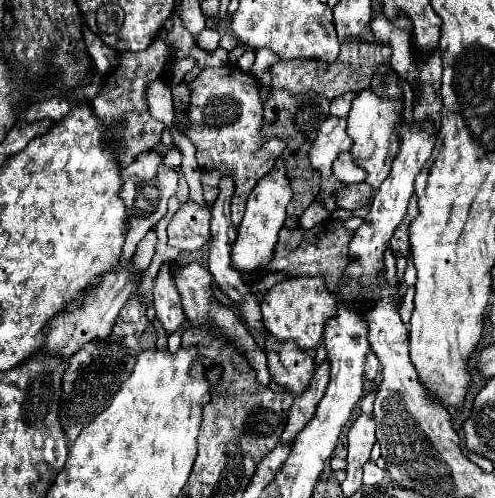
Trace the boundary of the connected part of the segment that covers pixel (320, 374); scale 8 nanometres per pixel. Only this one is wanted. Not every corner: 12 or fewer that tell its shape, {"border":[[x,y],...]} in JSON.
{"border":[[327,363],[295,397],[281,443],[293,443],[327,387]]}

